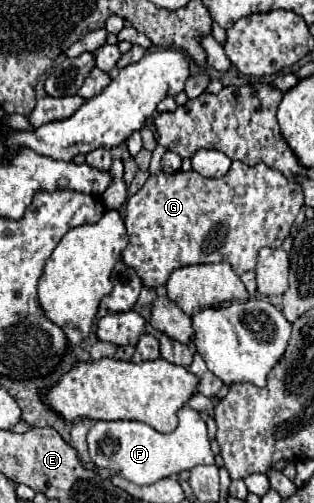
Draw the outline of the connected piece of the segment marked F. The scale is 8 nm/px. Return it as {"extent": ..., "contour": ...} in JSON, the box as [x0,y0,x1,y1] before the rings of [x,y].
{"extent":[87,404,213,484],"contour":[[[187,404],[179,410],[179,426],[171,434],[157,432],[145,422],[93,422],[87,434],[87,444],[89,456],[101,472],[123,476],[125,480],[131,480],[135,484],[153,484],[161,478],[191,470],[199,464],[213,464],[213,450],[207,438],[205,420]]]}

